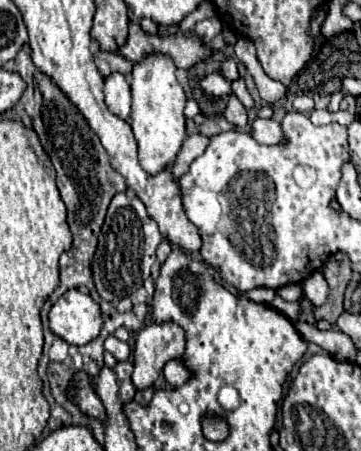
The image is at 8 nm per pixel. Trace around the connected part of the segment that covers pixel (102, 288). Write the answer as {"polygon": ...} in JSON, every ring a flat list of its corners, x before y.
{"polygon":[[116,194,108,206,108,214,98,236,98,246,90,262,94,286,100,298,106,302,116,302,120,300,120,292,122,298,136,292,142,286,142,282,150,276,150,268,156,260,154,252,160,242,162,236,158,232,156,222,148,216,146,206,138,198]]}

